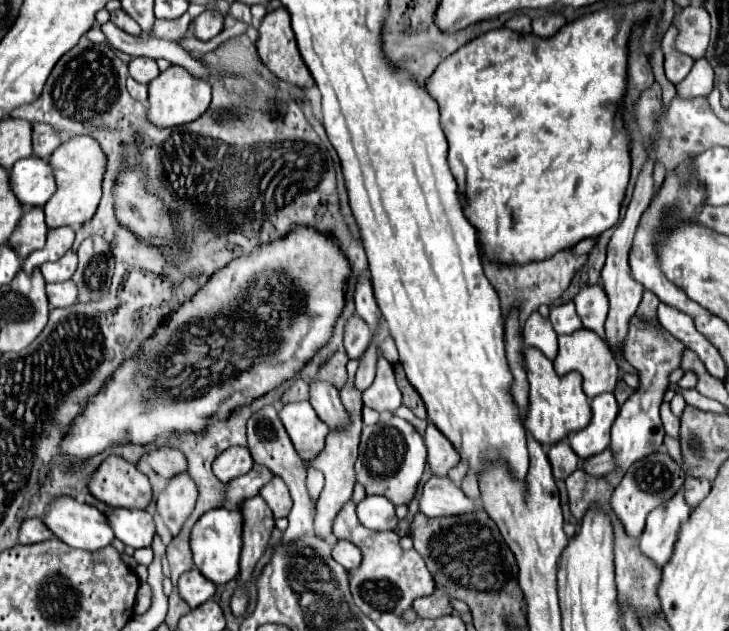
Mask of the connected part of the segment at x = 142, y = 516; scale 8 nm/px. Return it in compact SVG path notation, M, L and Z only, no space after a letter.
M90 493L86 495L86 503L92 503L94 507L98 507L106 515L110 527L114 529L114 535L124 545L130 545L134 549L152 545L152 541L156 537L156 525L154 525L154 519L148 511L132 511L132 509L110 507L102 501L96 501Z

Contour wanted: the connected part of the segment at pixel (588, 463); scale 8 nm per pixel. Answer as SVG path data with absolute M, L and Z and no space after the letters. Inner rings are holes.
M604 449L602 453L584 459L582 461L582 471L586 471L588 475L594 475L594 477L604 477L604 475L612 473L614 471L612 451L610 449Z

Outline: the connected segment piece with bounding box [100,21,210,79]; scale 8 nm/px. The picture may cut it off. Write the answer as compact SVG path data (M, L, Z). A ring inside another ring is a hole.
M112 21L100 25L100 29L104 31L108 43L114 49L120 49L132 57L144 55L144 57L152 57L152 59L168 59L174 65L182 65L186 67L192 75L196 77L204 77L210 79L210 69L196 57L192 57L186 49L182 49L180 45L172 43L172 41L164 41L164 39L152 39L152 37L136 37L136 35L128 35L126 31L120 31Z

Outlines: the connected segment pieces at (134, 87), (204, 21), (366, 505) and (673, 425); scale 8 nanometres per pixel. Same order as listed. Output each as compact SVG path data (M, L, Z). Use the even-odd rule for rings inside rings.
M128 79L128 93L134 97L134 99L138 99L138 101L148 101L148 87L146 85L140 85L138 81L132 81L132 79Z
M208 9L204 11L202 15L198 15L194 21L192 21L192 29L194 29L194 35L202 41L208 41L212 37L216 37L222 29L224 29L224 15L216 9Z
M368 495L356 505L358 519L364 527L374 531L394 529L398 523L398 517L394 513L394 505L384 495ZM394 517L394 521L390 521Z
M662 403L660 415L662 415L662 425L666 429L666 435L678 439L680 437L680 421L670 413L670 405L668 403Z

